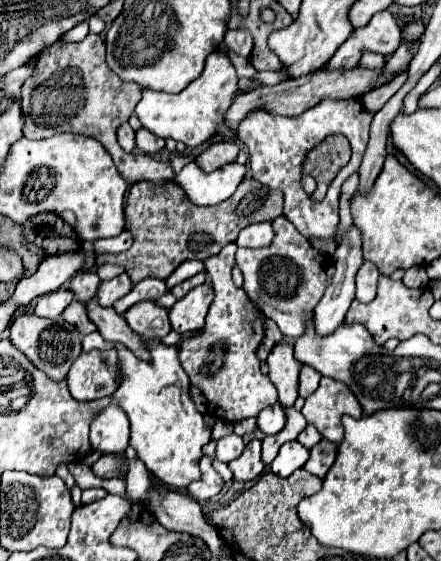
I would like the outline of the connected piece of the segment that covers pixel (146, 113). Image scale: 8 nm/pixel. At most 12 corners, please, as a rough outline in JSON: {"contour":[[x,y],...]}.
{"contour":[[223,51],[185,91],[143,89],[143,127],[199,147],[235,139],[237,73]]}

